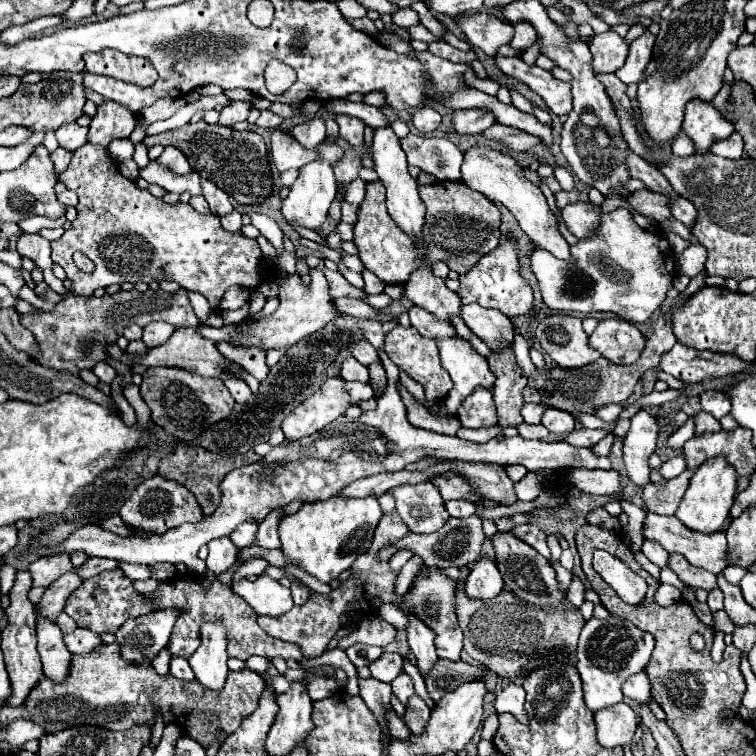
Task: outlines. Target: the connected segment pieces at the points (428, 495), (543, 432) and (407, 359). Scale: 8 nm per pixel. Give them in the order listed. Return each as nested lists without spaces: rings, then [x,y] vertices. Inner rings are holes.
[[[431,482],[397,486],[389,490],[389,494],[395,498],[397,514],[411,532],[431,534],[439,530],[449,518],[443,508],[443,498]]]
[[[519,424],[519,434],[521,434],[525,440],[543,440],[543,438],[547,438],[551,432],[547,432],[547,428],[543,428],[543,424],[537,424],[537,426]]]
[[[397,326],[395,330],[391,330],[387,334],[385,350],[387,350],[387,354],[391,354],[391,360],[401,370],[405,370],[413,380],[417,380],[425,386],[425,392],[427,392],[429,400],[443,400],[447,396],[447,392],[453,388],[453,382],[451,382],[449,374],[443,370],[443,366],[439,362],[439,350],[437,350],[435,340],[423,338],[415,328]]]

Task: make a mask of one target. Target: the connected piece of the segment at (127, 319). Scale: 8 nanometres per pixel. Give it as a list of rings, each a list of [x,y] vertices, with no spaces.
[[[119,290],[115,294],[107,294],[103,298],[79,298],[73,292],[61,294],[61,302],[53,306],[51,312],[35,310],[33,314],[23,314],[21,324],[33,332],[39,352],[33,356],[37,364],[43,364],[51,370],[61,370],[79,376],[81,370],[93,370],[97,362],[103,362],[109,354],[107,348],[123,336],[123,330],[129,324],[137,324],[145,328],[151,322],[163,320],[175,328],[191,328],[199,324],[191,302],[187,298],[187,290],[179,292],[139,292],[139,290]]]

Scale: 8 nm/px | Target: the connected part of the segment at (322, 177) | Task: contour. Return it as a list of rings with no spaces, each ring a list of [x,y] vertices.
[[[325,140],[319,146],[319,160],[309,162],[301,168],[299,178],[291,186],[289,196],[283,200],[283,208],[281,208],[281,214],[289,224],[307,226],[307,228],[313,228],[313,230],[321,228],[321,224],[327,220],[327,210],[329,210],[331,202],[335,200],[335,192],[337,192],[333,164],[339,162],[341,158],[343,158],[343,150],[333,140]]]

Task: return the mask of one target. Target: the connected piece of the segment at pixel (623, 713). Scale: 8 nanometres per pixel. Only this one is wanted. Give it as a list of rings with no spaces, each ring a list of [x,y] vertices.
[[[619,702],[615,706],[599,710],[595,714],[595,724],[599,744],[603,748],[615,748],[631,742],[637,730],[637,716],[625,702]]]

